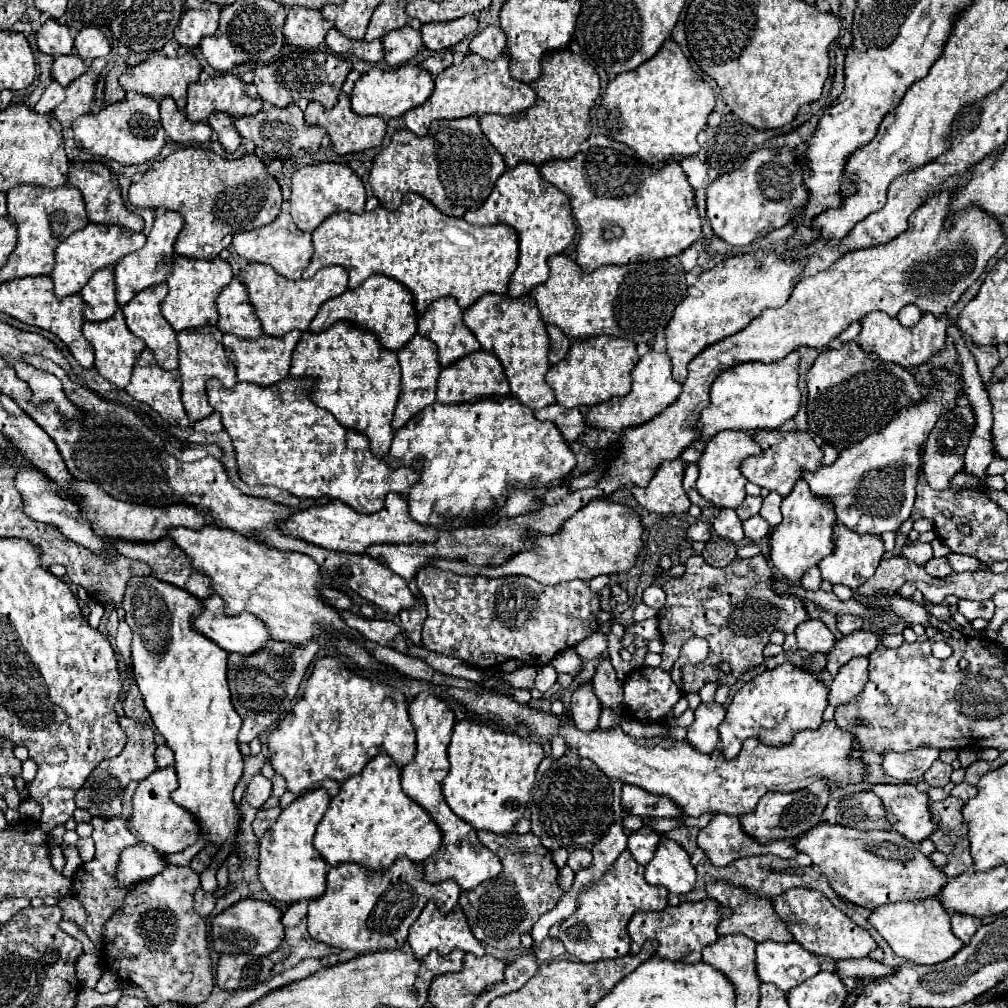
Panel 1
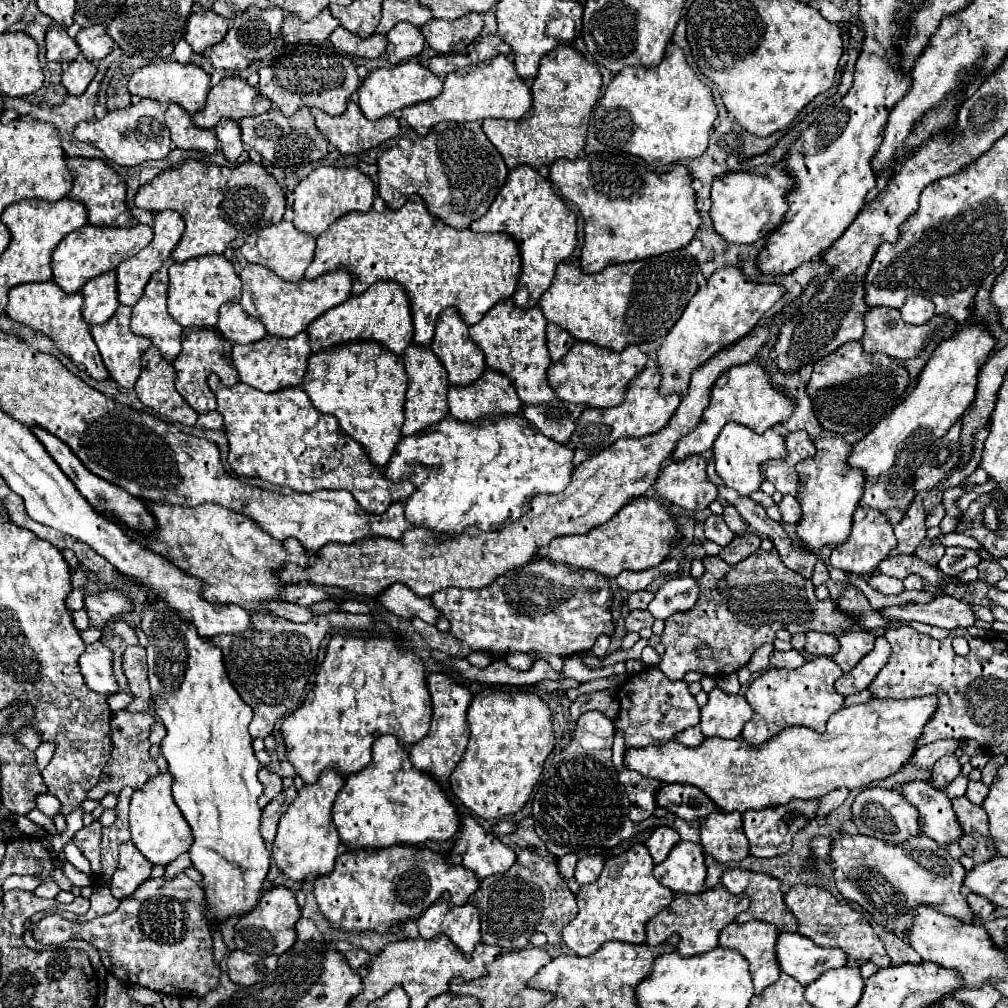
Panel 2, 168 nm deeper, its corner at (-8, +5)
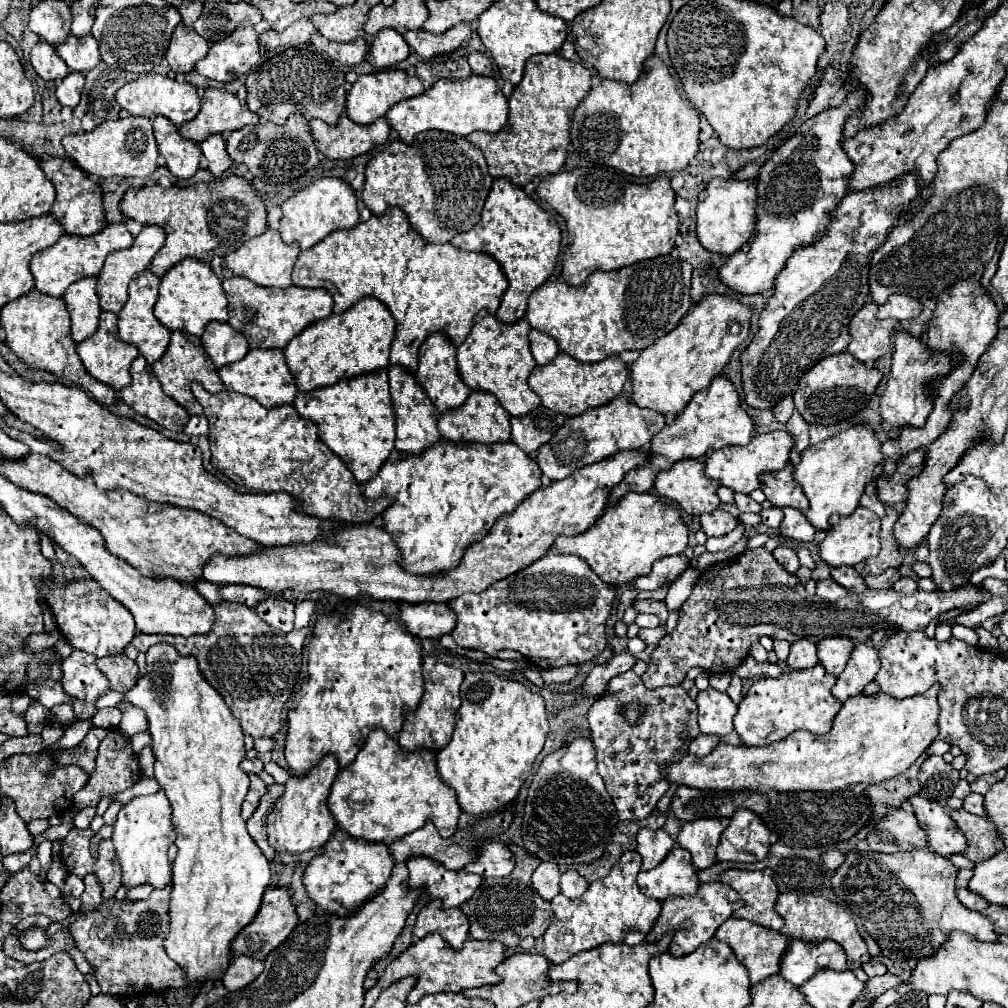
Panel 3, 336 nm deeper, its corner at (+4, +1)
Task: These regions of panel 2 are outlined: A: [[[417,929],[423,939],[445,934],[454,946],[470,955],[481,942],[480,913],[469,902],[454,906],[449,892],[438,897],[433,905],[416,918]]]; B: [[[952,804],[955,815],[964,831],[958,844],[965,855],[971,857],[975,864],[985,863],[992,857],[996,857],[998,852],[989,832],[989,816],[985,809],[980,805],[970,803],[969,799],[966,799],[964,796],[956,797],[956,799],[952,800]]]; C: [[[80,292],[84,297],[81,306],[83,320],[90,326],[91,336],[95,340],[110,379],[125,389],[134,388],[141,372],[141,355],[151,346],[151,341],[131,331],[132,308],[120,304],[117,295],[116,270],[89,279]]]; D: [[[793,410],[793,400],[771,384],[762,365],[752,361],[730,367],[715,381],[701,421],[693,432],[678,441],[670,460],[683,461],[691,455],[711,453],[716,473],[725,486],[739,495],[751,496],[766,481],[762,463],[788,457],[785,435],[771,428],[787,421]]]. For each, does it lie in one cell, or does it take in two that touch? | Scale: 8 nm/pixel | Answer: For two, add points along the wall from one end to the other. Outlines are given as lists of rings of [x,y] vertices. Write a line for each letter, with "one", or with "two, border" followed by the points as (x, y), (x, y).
A: one
B: one
C: two, border (119, 303), (109, 318), (101, 323), (90, 326)
D: two, border (770, 429), (758, 433), (744, 424), (730, 421), (714, 439), (711, 452)

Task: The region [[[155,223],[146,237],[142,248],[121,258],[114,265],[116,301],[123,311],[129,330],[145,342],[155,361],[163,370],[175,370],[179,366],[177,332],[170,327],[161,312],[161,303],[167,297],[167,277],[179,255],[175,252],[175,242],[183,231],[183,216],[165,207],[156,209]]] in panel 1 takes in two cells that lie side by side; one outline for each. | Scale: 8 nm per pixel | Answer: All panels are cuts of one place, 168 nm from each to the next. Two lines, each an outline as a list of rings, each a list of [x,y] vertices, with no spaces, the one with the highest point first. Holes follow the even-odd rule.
[[[165,207],[156,209],[155,223],[153,223],[151,233],[146,237],[146,242],[142,248],[121,258],[114,265],[114,276],[116,286],[116,301],[120,307],[127,304],[141,290],[145,290],[156,284],[166,283],[170,276],[171,269],[179,255],[175,252],[175,242],[181,231],[183,231],[183,216],[178,212],[173,212]]]
[[[167,283],[156,284],[141,290],[139,294],[129,300],[123,307],[120,307],[120,309],[123,311],[129,330],[133,332],[133,335],[139,337],[142,342],[145,342],[146,348],[151,350],[159,367],[163,368],[163,370],[171,371],[178,369],[179,347],[176,330],[170,327],[169,322],[165,320],[161,312],[161,303],[164,302],[167,293]]]

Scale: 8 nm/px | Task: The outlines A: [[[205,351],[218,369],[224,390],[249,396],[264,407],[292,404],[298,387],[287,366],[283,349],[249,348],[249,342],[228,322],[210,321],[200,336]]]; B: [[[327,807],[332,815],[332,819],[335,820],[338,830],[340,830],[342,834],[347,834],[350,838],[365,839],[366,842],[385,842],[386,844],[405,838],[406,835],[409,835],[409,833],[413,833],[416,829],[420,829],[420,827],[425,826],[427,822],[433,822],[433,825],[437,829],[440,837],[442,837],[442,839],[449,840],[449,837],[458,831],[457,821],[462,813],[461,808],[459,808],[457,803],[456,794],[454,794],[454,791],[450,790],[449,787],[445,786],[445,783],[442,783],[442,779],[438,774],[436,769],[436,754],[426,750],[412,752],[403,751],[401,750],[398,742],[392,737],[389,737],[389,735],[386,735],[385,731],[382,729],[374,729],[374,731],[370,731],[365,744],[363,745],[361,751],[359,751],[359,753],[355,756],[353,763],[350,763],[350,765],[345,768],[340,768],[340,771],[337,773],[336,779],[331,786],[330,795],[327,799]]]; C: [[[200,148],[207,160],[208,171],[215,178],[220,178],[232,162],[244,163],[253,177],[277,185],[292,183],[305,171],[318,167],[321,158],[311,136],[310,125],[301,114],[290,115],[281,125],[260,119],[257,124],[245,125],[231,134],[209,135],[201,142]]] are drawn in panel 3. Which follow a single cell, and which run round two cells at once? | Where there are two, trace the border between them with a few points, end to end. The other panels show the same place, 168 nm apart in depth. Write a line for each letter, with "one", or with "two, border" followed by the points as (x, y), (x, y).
A: two, border (249, 348), (240, 359), (224, 364), (218, 369)
B: one
C: two, border (225, 135), (225, 150), (232, 161)

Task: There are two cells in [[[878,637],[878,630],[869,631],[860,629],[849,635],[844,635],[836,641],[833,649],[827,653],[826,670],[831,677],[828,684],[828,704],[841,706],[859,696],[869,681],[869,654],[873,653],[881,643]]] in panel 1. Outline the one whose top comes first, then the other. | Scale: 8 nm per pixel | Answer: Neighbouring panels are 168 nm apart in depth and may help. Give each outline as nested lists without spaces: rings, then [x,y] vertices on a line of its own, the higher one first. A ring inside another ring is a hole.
[[[860,629],[844,635],[827,653],[826,670],[830,677],[836,676],[840,668],[852,658],[869,657],[869,654],[873,653],[881,643],[880,640],[878,630],[867,632]]]
[[[868,657],[852,658],[828,684],[828,704],[841,706],[859,696],[869,681]]]

